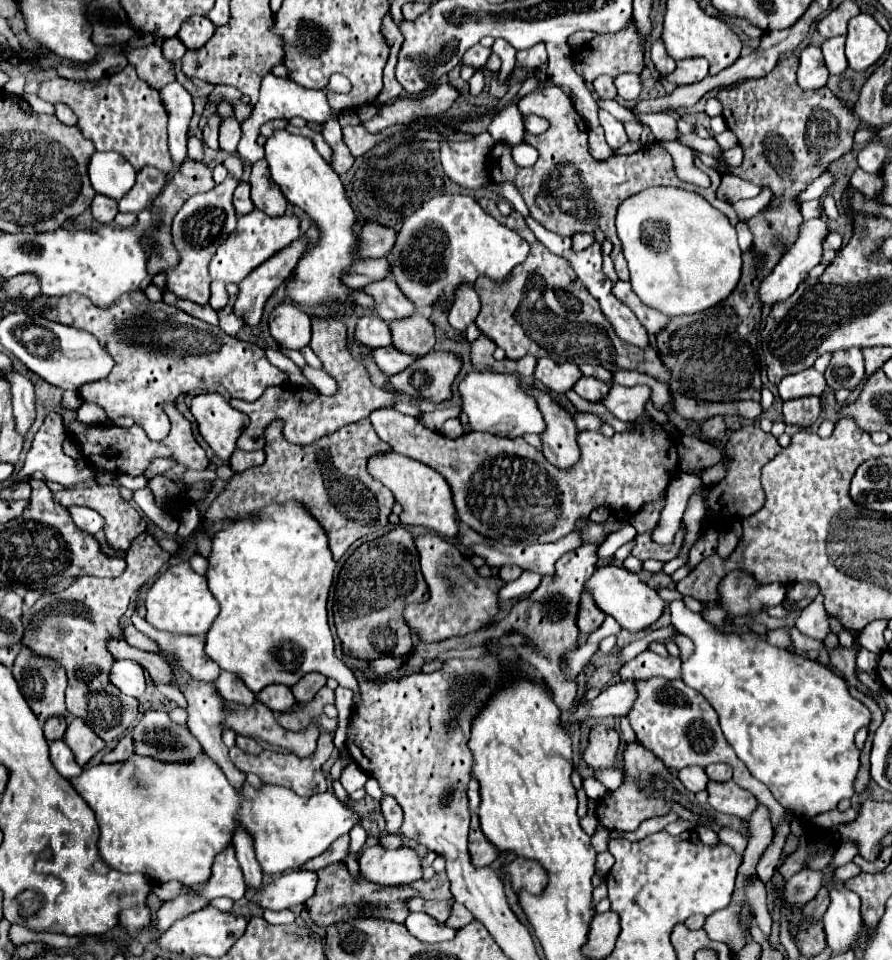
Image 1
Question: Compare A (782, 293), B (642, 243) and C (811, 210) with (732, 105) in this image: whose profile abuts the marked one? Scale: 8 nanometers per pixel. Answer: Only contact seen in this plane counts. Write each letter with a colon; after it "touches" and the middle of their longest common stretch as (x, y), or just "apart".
A: touches (777, 263)
B: touches (722, 300)
C: touches (800, 212)

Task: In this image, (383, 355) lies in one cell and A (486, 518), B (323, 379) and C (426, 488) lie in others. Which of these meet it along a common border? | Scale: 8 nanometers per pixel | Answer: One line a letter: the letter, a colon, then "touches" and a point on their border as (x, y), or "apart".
A: apart
B: apart
C: apart

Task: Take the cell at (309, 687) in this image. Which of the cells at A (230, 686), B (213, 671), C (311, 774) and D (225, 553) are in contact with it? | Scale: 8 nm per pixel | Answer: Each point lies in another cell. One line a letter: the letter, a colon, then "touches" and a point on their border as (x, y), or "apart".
A: apart
B: apart
C: apart
D: touches (311, 672)

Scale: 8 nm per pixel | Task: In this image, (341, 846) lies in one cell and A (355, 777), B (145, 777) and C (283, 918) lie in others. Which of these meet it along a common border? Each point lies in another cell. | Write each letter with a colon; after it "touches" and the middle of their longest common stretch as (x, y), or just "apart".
A: apart
B: touches (324, 850)
C: apart

